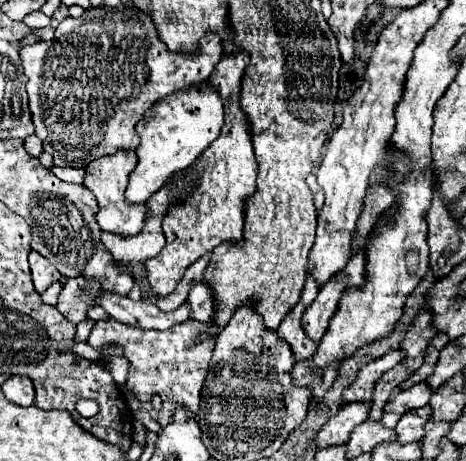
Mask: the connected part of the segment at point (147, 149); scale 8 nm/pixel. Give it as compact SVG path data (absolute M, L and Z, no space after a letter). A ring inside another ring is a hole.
M210 82L196 84L192 88L180 90L158 100L146 114L144 120L136 126L140 134L138 164L130 176L126 196L132 204L146 202L154 192L158 192L174 174L192 166L200 154L220 136L224 124L224 106L220 94L212 88Z

